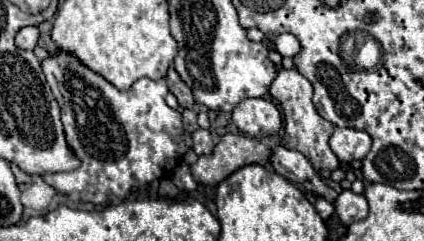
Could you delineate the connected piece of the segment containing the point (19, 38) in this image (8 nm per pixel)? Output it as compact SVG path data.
M24 27L16 35L16 45L18 45L18 49L32 51L36 47L36 43L38 43L38 37L40 37L38 27Z

